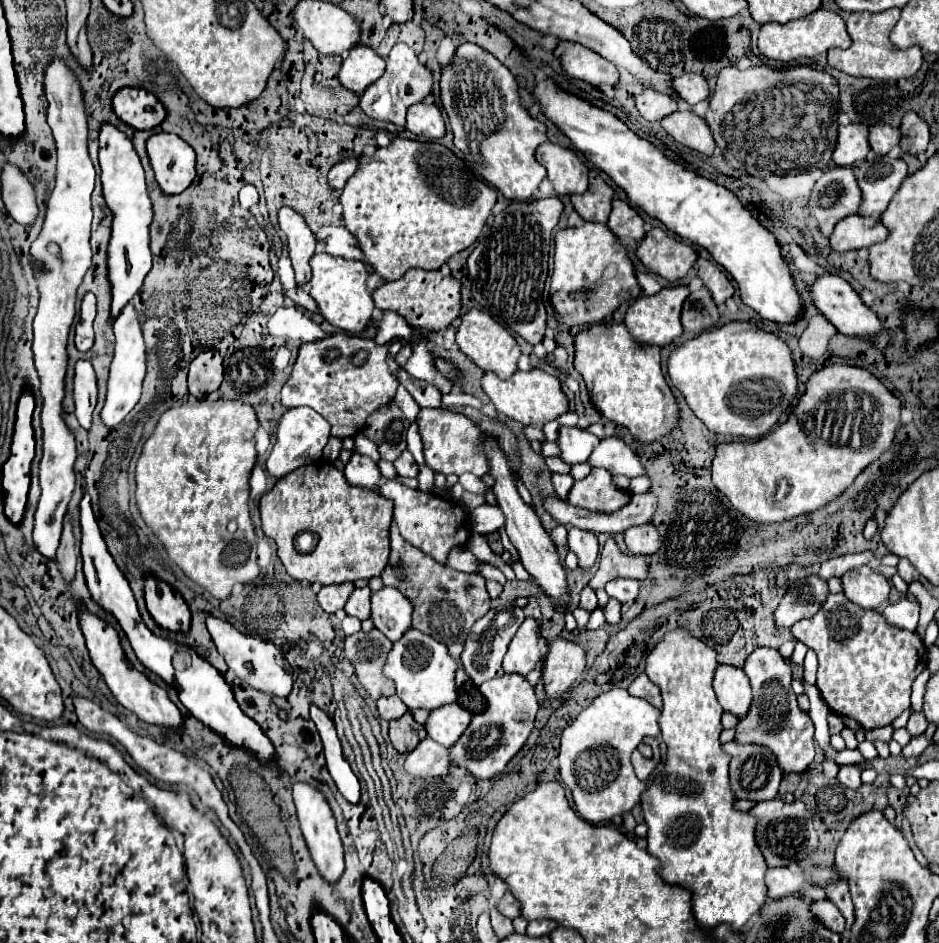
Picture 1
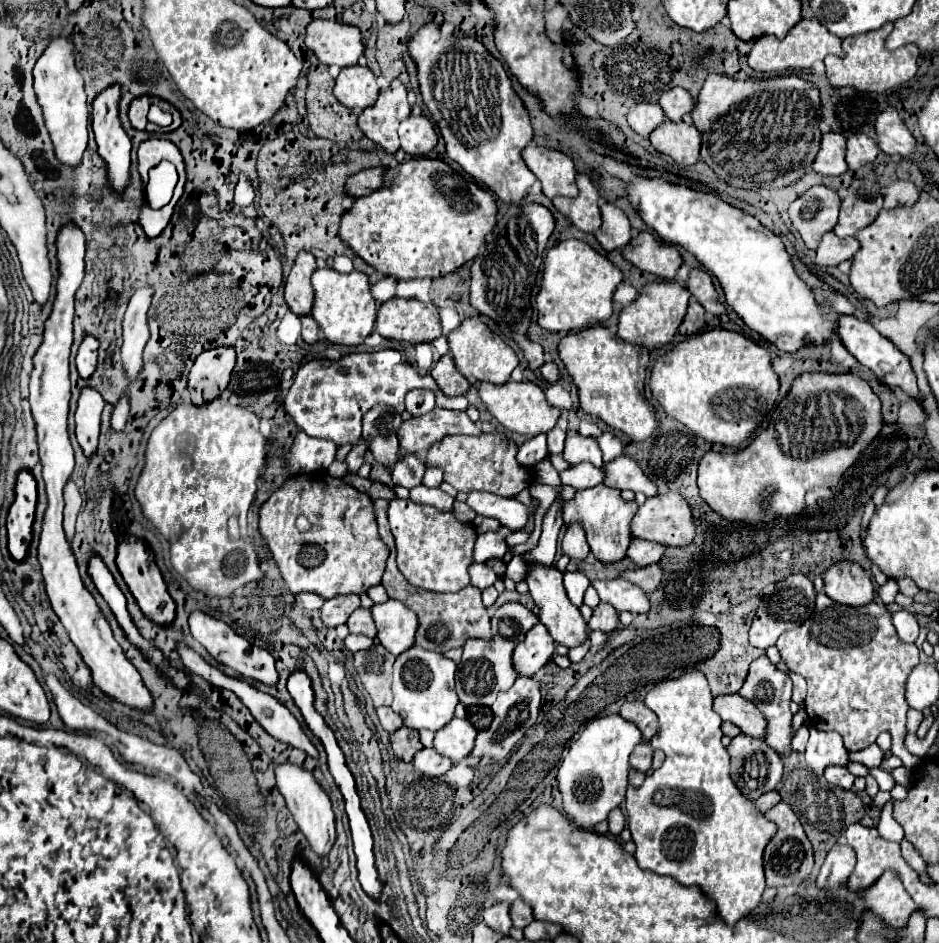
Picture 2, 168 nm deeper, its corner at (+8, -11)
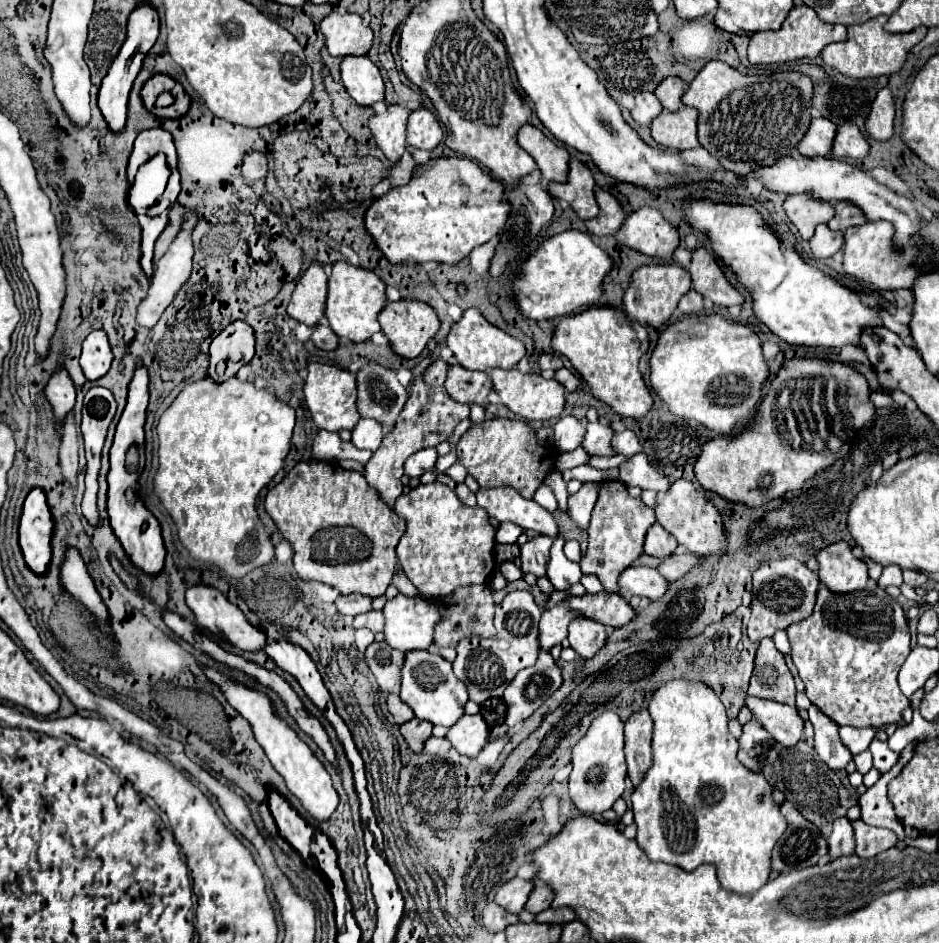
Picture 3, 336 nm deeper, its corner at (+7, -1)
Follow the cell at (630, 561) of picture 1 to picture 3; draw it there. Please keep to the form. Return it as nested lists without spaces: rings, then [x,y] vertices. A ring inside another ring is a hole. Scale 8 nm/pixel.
[[[677,546],[673,556],[667,556],[665,560],[659,562],[657,570],[661,572],[661,576],[665,576],[665,580],[673,582],[673,580],[685,576],[697,562],[699,562],[697,556],[693,556],[685,546]]]

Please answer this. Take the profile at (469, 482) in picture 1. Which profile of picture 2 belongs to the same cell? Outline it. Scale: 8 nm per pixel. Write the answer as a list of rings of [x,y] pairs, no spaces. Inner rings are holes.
[[[470,492],[466,504],[480,516],[490,516],[500,522],[500,526],[512,532],[522,530],[528,522],[528,508],[516,498],[502,498],[490,492]]]

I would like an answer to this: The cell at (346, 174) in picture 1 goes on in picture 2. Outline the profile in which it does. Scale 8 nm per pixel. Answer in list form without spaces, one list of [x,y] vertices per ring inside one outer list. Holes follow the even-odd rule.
[[[378,166],[378,168],[370,168],[370,170],[362,170],[354,176],[350,176],[346,180],[346,192],[348,196],[354,196],[354,198],[360,198],[360,196],[368,196],[376,190],[382,188],[384,184],[384,172],[388,168],[386,166]]]

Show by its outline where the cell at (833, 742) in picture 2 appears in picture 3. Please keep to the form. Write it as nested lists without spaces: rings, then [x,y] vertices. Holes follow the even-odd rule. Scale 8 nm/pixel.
[[[839,726],[841,742],[849,748],[851,754],[859,754],[869,748],[869,742],[873,740],[875,732],[883,728],[853,728],[853,726]]]

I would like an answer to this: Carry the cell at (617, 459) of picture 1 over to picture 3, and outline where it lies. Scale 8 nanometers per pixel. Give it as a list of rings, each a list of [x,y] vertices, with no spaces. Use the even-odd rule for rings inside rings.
[[[641,452],[633,454],[619,466],[619,480],[625,486],[639,486],[655,492],[669,490],[669,480],[659,470],[655,470]]]

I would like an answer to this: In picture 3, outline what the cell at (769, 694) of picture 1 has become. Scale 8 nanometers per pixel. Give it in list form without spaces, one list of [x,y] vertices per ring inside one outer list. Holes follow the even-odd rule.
[[[771,638],[761,640],[747,694],[795,707],[796,693],[794,678],[785,664],[783,654],[775,648]]]

